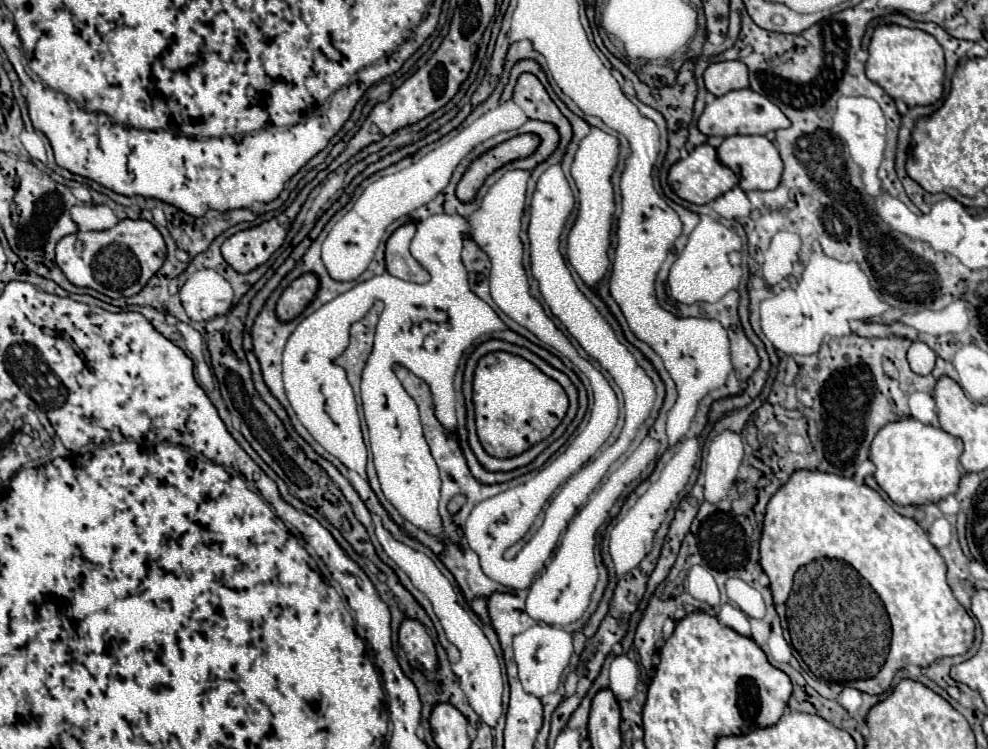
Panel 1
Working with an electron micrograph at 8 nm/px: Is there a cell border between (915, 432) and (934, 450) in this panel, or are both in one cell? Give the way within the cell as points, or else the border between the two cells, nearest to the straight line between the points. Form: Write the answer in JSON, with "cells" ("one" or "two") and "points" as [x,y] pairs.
{"cells":"one","points":[[923,444]]}

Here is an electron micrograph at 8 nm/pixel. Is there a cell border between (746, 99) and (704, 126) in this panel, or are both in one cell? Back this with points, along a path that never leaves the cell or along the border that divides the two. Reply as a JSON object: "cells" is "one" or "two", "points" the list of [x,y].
{"cells":"one","points":[[741,98]]}

